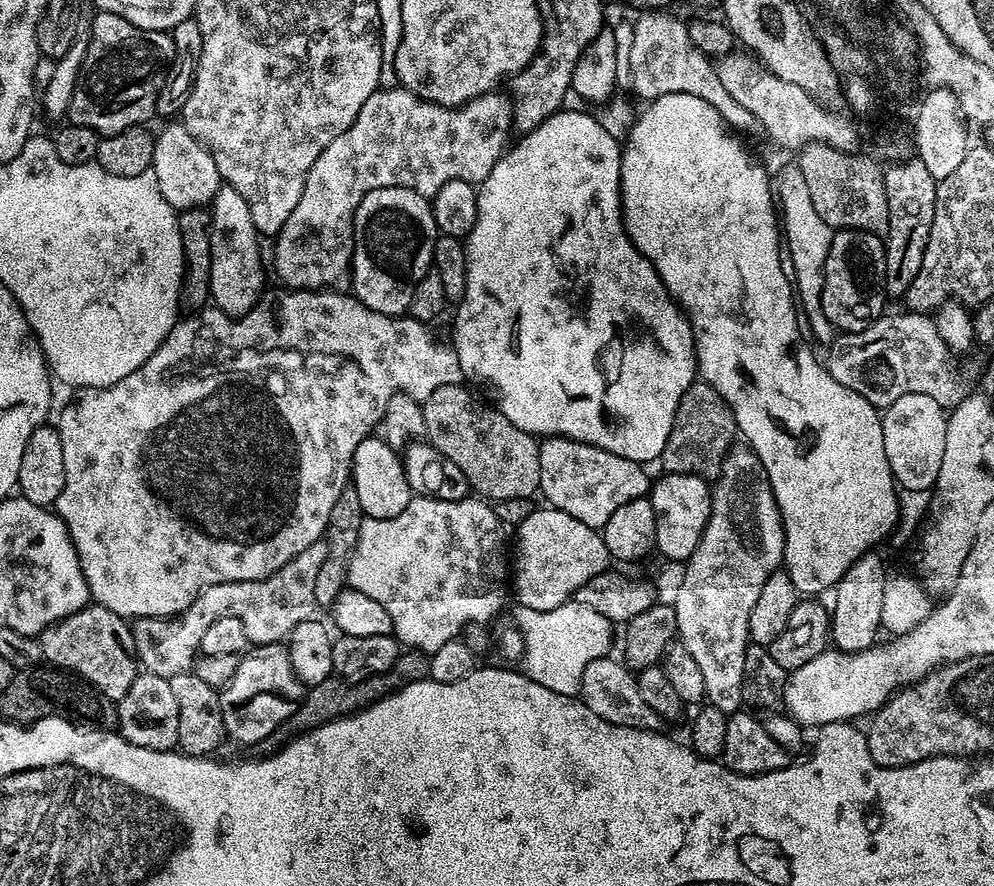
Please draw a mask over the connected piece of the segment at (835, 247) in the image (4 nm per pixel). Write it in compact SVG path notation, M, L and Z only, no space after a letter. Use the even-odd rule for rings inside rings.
M842 228L833 231L828 257L824 263L824 285L818 301L818 312L831 322L833 329L841 333L866 330L885 315L884 240L862 229Z

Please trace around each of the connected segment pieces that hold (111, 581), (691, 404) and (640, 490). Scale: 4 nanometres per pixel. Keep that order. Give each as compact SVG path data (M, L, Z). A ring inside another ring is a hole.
M280 286L277 292L265 291L256 304L242 316L233 318L215 306L204 306L195 314L188 314L185 320L183 317L172 327L172 331L160 343L158 350L154 350L154 354L150 354L148 361L142 366L138 366L138 370L134 370L134 374L126 374L126 378L114 382L108 388L80 388L77 391L77 396L61 410L60 421L55 421L54 424L55 430L60 436L59 459L68 466L76 464L77 468L77 472L73 476L71 473L70 479L63 488L59 489L58 499L55 501L55 504L57 504L54 504L54 508L59 516L63 518L65 526L68 527L68 532L72 535L72 541L76 544L76 553L80 556L82 574L88 583L89 597L106 610L110 610L114 614L125 618L143 616L177 617L180 613L187 610L191 603L194 602L197 593L203 591L204 588L214 586L215 583L265 579L268 575L278 571L280 567L286 566L296 555L301 554L302 550L306 550L306 546L321 543L322 537L327 530L327 522L330 520L330 510L333 509L334 502L338 501L338 496L343 492L343 488L350 482L354 450L367 436L373 435L379 429L381 420L387 414L387 403L390 402L390 398L400 393L408 395L414 401L423 402L426 398L430 398L430 394L434 394L434 390L438 390L438 386L454 386L461 383L462 373L455 352L452 351L447 343L439 344L428 333L428 328L429 325L425 321L416 320L415 317L409 314L402 316L383 316L378 314L374 310L362 306L356 301L355 296L351 294L343 296L340 290L289 290L287 287ZM186 514L196 518L196 522L202 526L202 530L196 532L196 536L194 534L192 536L184 534L186 530L182 530L184 528L184 518L188 518Z
M693 382L684 391L678 402L678 410L674 414L674 422L670 426L670 438L666 438L666 446L662 450L658 464L664 468L665 473L677 472L678 474L694 474L705 478L712 478L719 473L722 459L732 447L732 439L737 439L736 419L732 417L732 409L708 384Z
M546 436L539 441L539 452L540 492L548 499L547 503L590 528L603 529L618 506L649 495L650 476L648 480L641 465L598 446L568 440L564 436Z

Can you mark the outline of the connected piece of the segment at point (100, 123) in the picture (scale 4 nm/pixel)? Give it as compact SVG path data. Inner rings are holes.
M97 11L95 15L90 21L89 46L78 70L66 116L71 123L86 126L101 138L111 138L128 128L147 125L147 120L157 115L156 101L161 99L163 92L160 91L164 88L168 67L176 56L176 48L168 32L147 32L113 12Z

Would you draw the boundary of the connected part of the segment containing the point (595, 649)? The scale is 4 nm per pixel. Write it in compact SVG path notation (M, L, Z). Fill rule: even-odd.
M571 598L565 601L564 604L558 606L556 609L546 610L532 610L524 607L517 607L516 621L514 621L514 627L520 632L521 638L524 640L524 653L522 655L522 671L525 676L528 676L534 682L538 682L542 686L546 686L546 690L554 690L558 694L563 696L576 696L580 691L580 683L582 682L582 670L594 662L598 658L609 655L613 650L612 648L612 631L614 631L614 625L612 621L602 618L602 614L594 614L594 610L590 610L590 606L582 606L582 602L578 602L576 599Z

